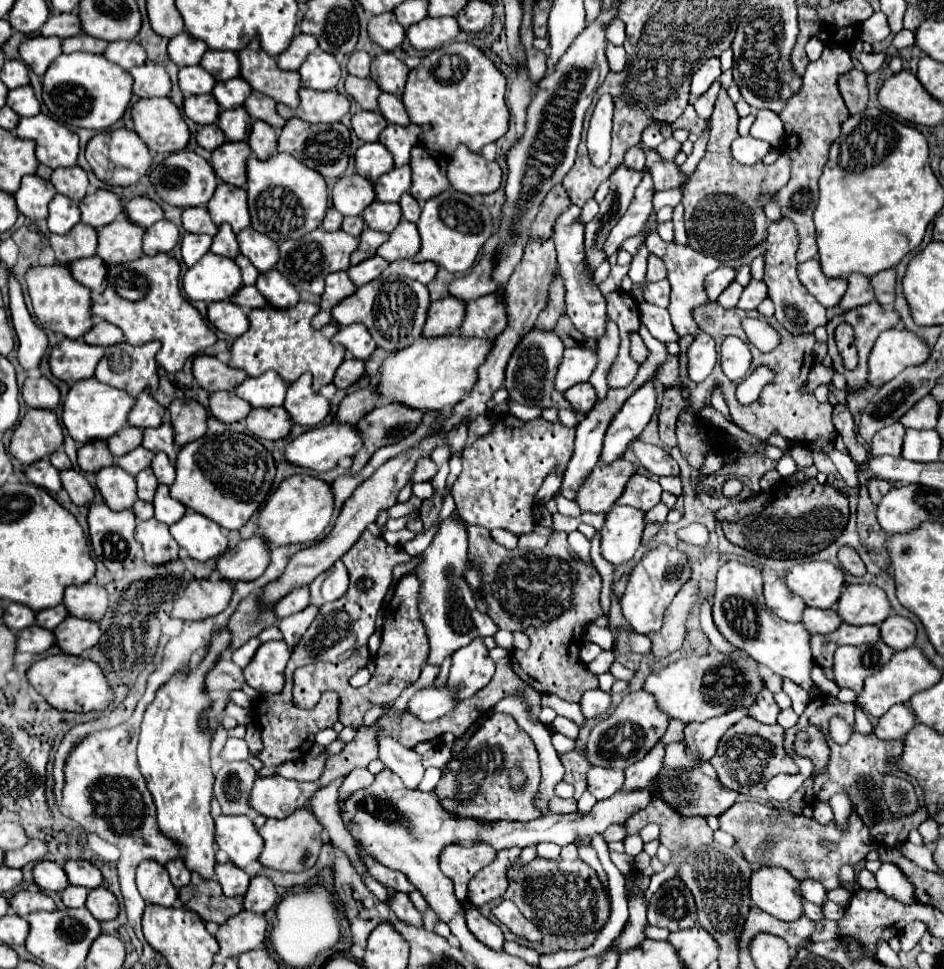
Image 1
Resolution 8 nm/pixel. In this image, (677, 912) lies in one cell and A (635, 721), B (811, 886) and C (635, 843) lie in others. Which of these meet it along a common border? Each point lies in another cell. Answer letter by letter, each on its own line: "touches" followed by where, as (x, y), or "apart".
A: apart
B: apart
C: apart

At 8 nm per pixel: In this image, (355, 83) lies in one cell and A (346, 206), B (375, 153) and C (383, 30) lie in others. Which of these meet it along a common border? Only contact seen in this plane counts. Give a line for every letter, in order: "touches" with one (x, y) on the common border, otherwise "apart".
A: apart
B: apart
C: apart

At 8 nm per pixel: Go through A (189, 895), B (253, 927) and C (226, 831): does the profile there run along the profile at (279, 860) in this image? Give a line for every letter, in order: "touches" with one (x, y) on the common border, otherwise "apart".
A: apart
B: apart
C: touches (262, 844)

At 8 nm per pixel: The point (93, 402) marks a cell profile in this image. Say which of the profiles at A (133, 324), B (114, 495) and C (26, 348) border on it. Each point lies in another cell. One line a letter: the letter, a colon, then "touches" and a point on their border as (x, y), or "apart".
A: apart
B: apart
C: apart

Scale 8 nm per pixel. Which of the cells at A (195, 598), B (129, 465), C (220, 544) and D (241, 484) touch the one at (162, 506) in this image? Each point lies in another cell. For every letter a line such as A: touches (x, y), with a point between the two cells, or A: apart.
A: apart
B: apart
C: touches (179, 519)
D: touches (175, 499)

